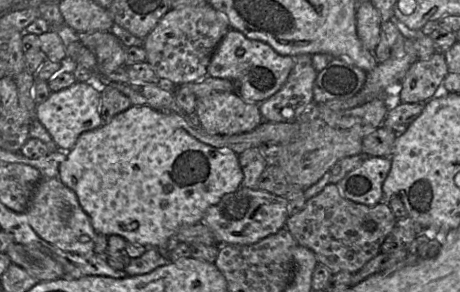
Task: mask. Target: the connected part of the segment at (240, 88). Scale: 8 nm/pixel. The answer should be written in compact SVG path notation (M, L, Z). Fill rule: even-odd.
M229 29L214 51L208 76L231 80L235 92L248 103L262 103L285 83L294 66L294 57L280 55L268 43L247 38L236 29Z

